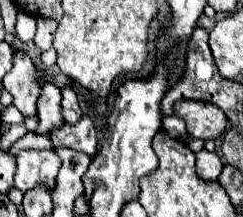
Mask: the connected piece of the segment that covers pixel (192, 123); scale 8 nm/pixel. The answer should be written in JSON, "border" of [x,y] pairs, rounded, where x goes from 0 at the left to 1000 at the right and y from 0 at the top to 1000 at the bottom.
{"border":[[[794,456],[720,465],[712,521],[761,548],[778,622],[811,641],[844,641],[844,650],[901,641],[934,585],[926,521],[901,493],[844,465],[794,465]]]}

